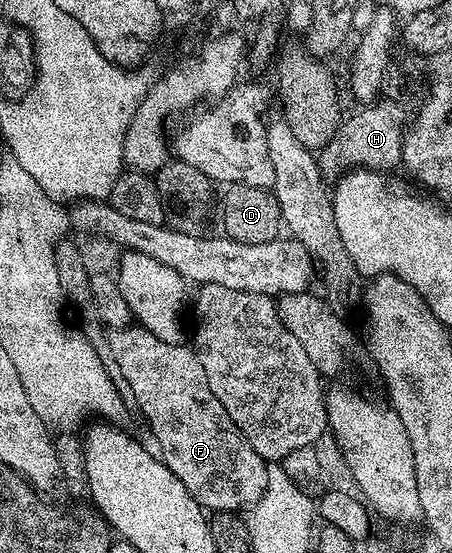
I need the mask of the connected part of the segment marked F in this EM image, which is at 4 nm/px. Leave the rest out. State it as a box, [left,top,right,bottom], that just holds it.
[106,323,268,511]

